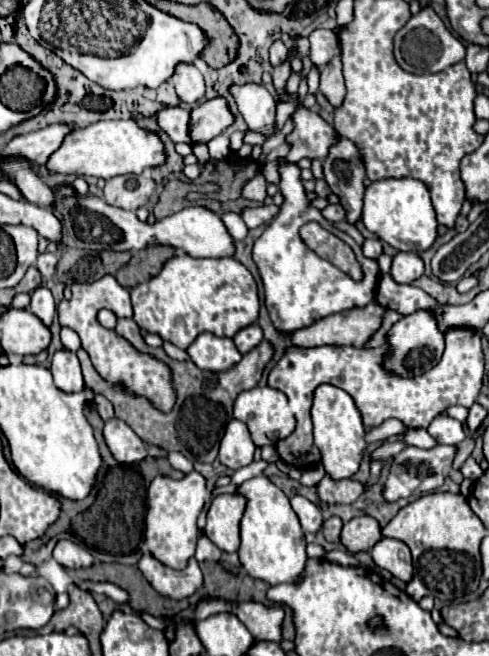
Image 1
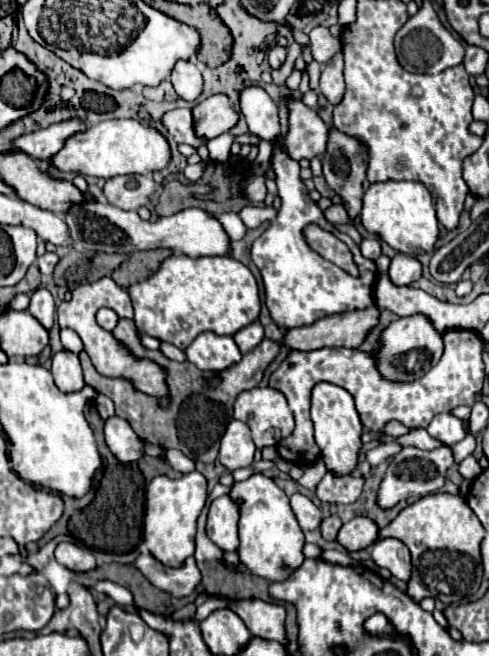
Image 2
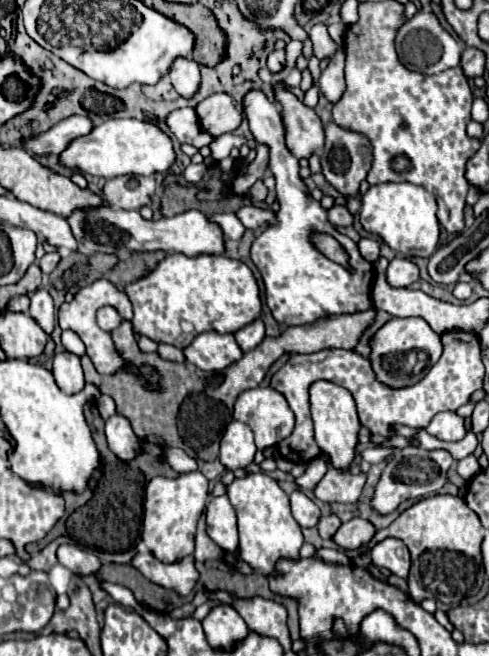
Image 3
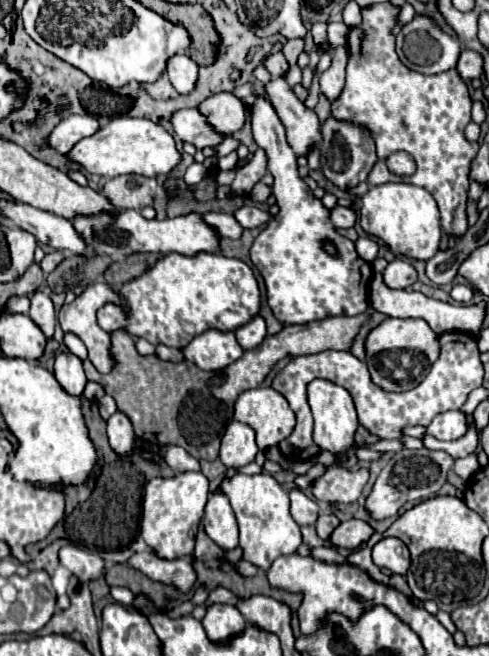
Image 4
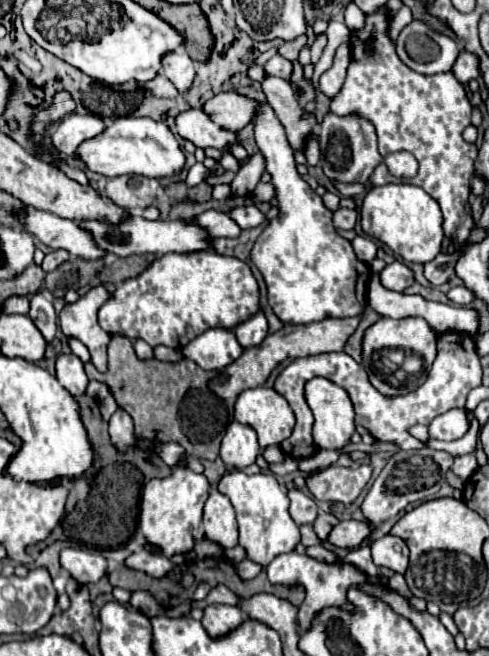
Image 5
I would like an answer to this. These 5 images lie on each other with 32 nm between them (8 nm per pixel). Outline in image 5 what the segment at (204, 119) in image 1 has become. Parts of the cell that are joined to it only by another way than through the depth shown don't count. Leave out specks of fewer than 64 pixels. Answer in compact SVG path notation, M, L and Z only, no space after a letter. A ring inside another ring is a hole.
M220 92L204 102L202 110L220 128L238 132L252 122L252 112L256 112L256 100L238 96L236 92Z

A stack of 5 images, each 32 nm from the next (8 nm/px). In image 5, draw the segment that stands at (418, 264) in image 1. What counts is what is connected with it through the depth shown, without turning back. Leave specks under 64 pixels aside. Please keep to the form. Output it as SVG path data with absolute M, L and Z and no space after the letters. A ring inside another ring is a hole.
M398 260L388 264L382 270L380 278L388 290L396 290L396 292L404 292L408 286L414 284L414 272L404 262L398 262Z

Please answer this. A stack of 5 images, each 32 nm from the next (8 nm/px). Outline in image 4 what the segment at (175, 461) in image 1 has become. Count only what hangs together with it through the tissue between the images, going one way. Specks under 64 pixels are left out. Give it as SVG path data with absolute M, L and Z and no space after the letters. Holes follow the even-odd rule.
M164 446L162 448L162 456L166 460L166 464L176 470L176 472L188 472L188 470L200 470L200 464L196 458L188 456L188 452L184 452L184 448L180 446Z

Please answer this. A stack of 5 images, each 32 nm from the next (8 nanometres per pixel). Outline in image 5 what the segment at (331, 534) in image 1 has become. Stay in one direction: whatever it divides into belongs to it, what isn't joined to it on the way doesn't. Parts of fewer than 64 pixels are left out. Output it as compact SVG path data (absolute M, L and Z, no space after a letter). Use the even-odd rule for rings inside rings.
M320 512L318 518L316 518L316 522L314 522L314 530L316 530L316 534L318 534L320 540L326 540L328 534L330 534L330 530L332 530L336 524L338 524L338 518L336 518L336 516L326 514L326 512Z

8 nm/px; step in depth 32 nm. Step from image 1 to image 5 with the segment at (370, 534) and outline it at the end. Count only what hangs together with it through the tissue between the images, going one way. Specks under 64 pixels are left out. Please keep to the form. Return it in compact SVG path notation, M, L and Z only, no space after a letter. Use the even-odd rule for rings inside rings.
M344 520L330 532L328 542L334 544L334 546L340 546L340 548L354 550L370 536L370 532L372 532L372 528L368 526L368 522Z

